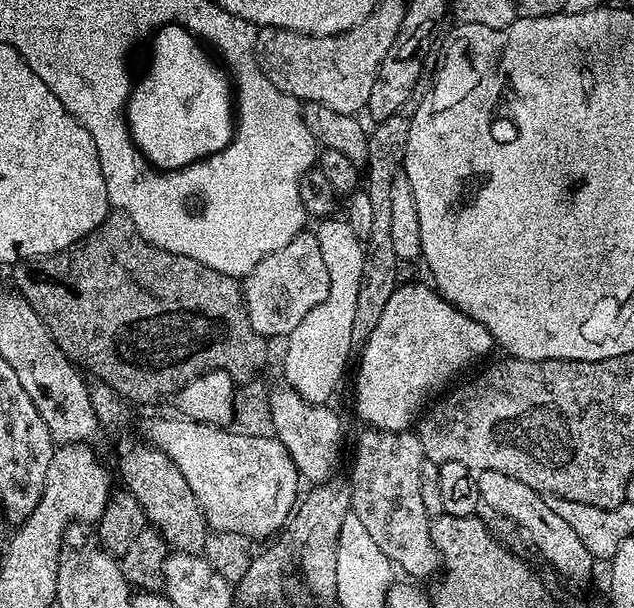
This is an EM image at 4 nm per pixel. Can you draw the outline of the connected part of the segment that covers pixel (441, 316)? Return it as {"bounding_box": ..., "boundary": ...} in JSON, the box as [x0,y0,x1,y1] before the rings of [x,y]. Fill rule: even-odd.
{"bounding_box":[353,283,494,430],"boundary":[[[425,283],[398,285],[380,314],[379,323],[360,348],[361,360],[353,379],[353,407],[370,428],[410,430],[431,400],[440,396],[464,367],[494,350],[491,333],[482,323],[467,317]]]}

